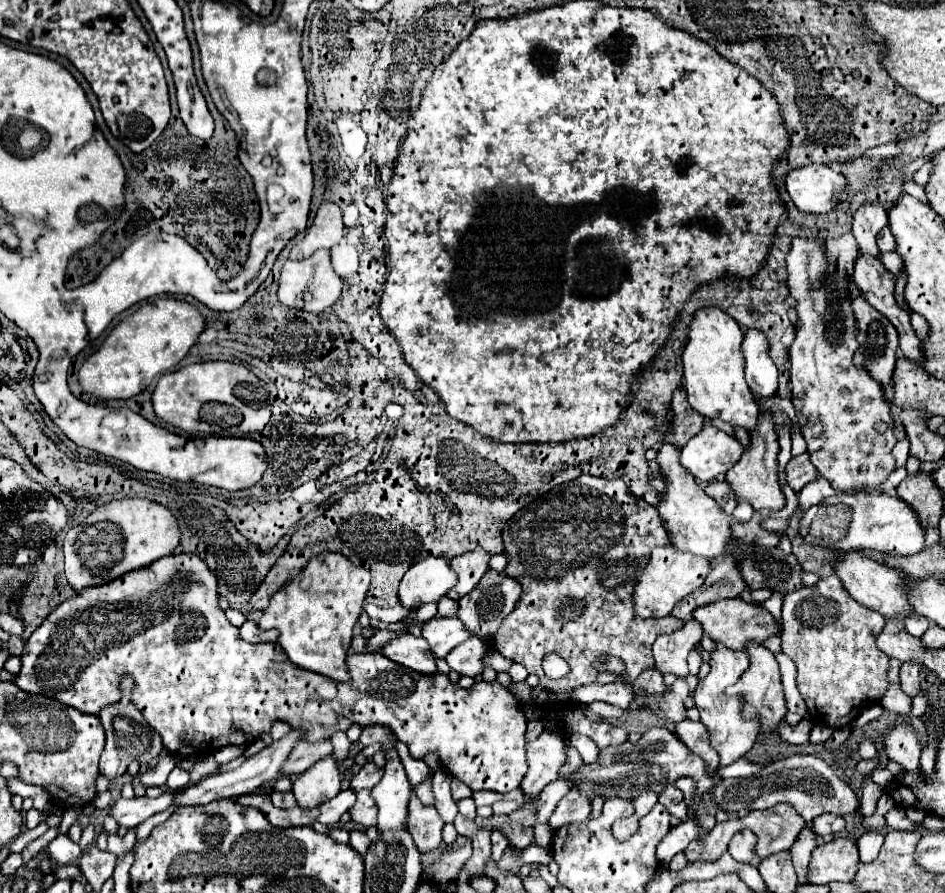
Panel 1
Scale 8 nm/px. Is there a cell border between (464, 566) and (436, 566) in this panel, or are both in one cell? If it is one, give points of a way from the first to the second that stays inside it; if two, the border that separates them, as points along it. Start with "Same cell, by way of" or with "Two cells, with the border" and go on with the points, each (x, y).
Two cells, with the border (447, 596), (447, 592), (458, 582), (457, 573), (452, 569), (449, 560)

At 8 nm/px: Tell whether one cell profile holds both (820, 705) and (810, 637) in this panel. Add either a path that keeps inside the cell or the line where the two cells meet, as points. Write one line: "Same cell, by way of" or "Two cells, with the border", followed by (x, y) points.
Same cell, by way of (820, 702)

